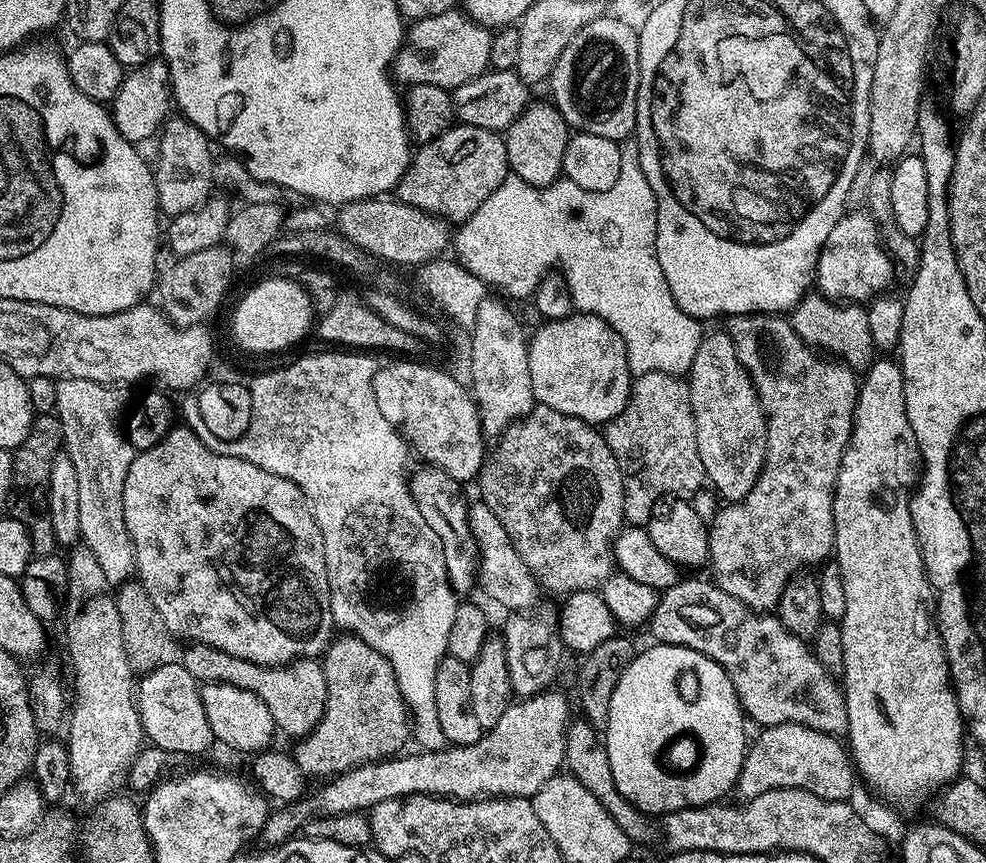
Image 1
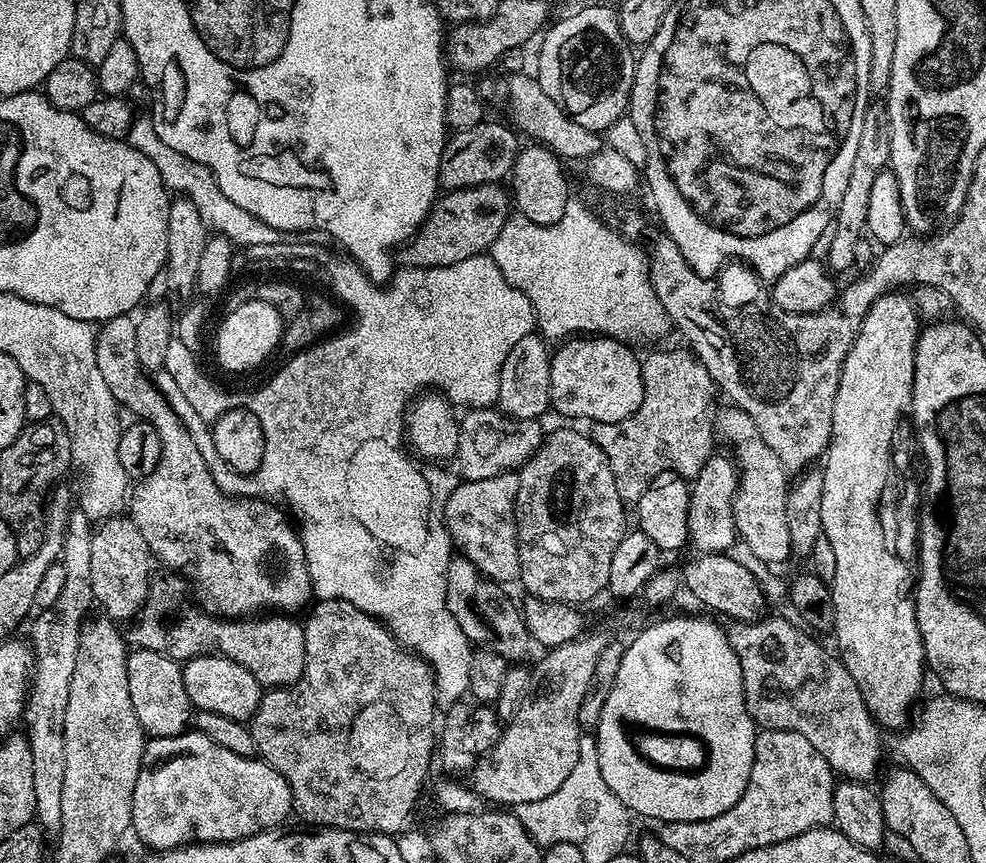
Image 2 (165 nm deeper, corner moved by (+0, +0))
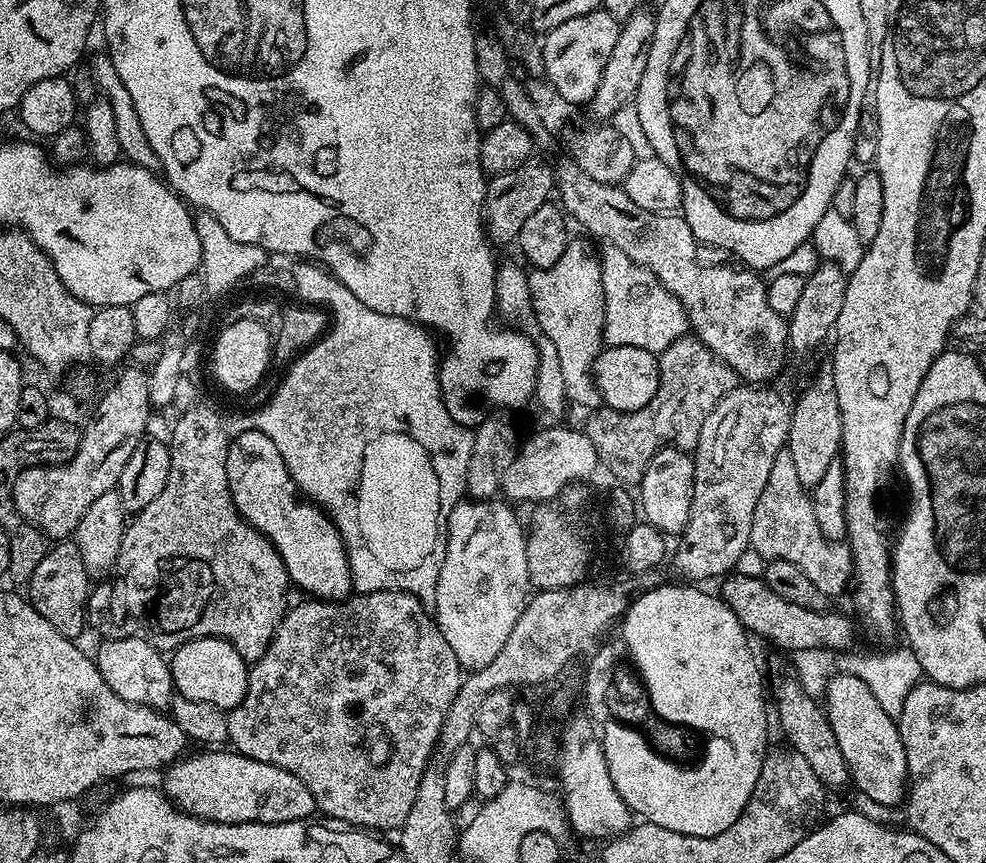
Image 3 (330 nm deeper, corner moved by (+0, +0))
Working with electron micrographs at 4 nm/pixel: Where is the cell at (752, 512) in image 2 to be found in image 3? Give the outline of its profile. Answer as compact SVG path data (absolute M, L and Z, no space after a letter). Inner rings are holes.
M787 450L774 458L774 470L770 470L770 478L766 481L766 490L762 490L762 498L758 498L758 506L754 506L754 526L750 526L750 548L761 556L761 561L785 560L794 562L822 594L829 598L849 587L853 579L852 550L847 543L839 540L828 540L822 530L818 530L818 521L814 518L814 506L809 489L798 482L798 473L794 461Z

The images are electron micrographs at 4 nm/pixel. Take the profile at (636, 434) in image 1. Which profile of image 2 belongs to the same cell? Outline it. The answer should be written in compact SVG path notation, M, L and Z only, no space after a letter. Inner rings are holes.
M672 348L669 352L652 352L648 357L643 357L640 377L644 383L644 393L638 410L618 422L591 425L592 441L600 447L602 454L606 454L610 470L614 474L614 482L618 486L618 494L624 499L625 505L635 505L649 484L665 474L676 478L696 477L702 466L706 466L708 459L714 455L712 395L717 395L718 389L700 359L691 351L683 351Z

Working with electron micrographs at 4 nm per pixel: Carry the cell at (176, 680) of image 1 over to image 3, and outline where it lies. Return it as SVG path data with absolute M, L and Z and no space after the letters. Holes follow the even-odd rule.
M112 636L107 638L94 651L97 670L102 674L106 686L131 704L164 710L171 705L174 689L172 687L172 669L165 653L142 638Z

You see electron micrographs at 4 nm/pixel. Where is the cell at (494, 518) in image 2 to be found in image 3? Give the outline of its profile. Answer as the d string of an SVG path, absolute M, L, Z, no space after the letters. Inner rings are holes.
M461 498L448 515L446 558L438 574L434 619L446 642L450 642L450 650L454 650L454 658L458 658L461 669L469 673L480 671L494 662L498 652L506 646L506 640L517 625L518 618L527 609L533 591L532 579L528 573L526 528L525 525L520 525L520 520L511 507L515 508L500 498L479 502Z

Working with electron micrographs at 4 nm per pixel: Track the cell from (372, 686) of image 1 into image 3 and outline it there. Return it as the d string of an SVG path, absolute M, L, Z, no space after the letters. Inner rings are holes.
M362 592L349 595L347 600L339 602L304 598L301 604L293 603L285 612L266 654L262 654L262 658L258 658L249 667L246 694L238 707L227 713L227 743L246 758L254 758L282 770L290 770L290 774L299 778L302 786L306 786L306 790L314 794L317 809L321 813L324 811L329 816L329 821L355 826L360 830L392 827L400 830L414 804L419 780L432 759L433 752L437 750L439 732L446 721L447 711L458 694L461 681L462 669L458 658L454 658L454 650L450 650L450 642L446 642L442 630L436 625L433 613L411 592Z

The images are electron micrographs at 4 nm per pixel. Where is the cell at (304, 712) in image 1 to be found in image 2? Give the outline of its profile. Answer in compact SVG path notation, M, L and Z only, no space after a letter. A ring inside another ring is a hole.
M157 575L148 585L148 597L144 607L140 609L140 615L136 617L132 628L126 632L126 640L133 649L145 648L154 650L158 654L168 656L171 660L183 662L193 660L196 656L225 656L238 666L246 666L250 674L265 689L288 688L296 684L298 678L302 678L302 670L306 666L306 638L304 637L303 623L288 614L264 614L259 618L221 618L205 612L195 603L188 604L184 595L189 595L190 588L179 575Z

